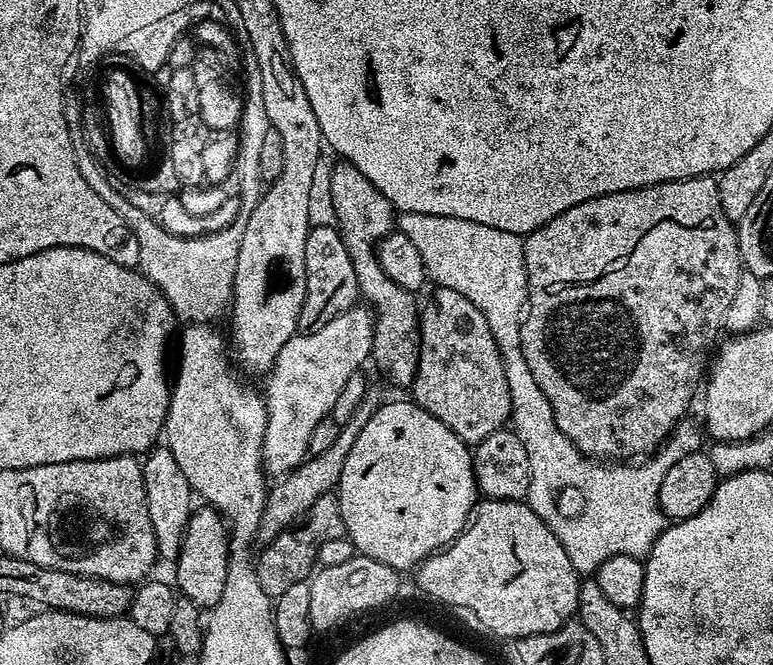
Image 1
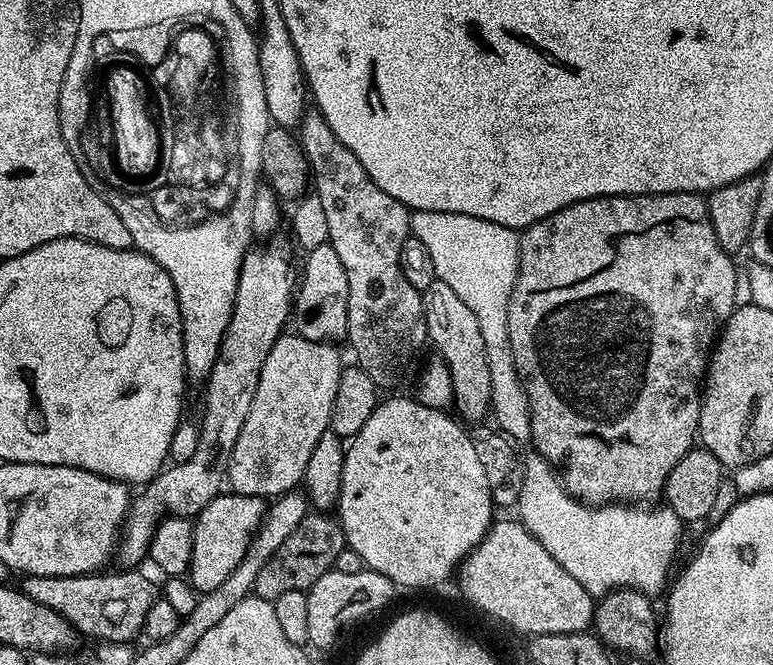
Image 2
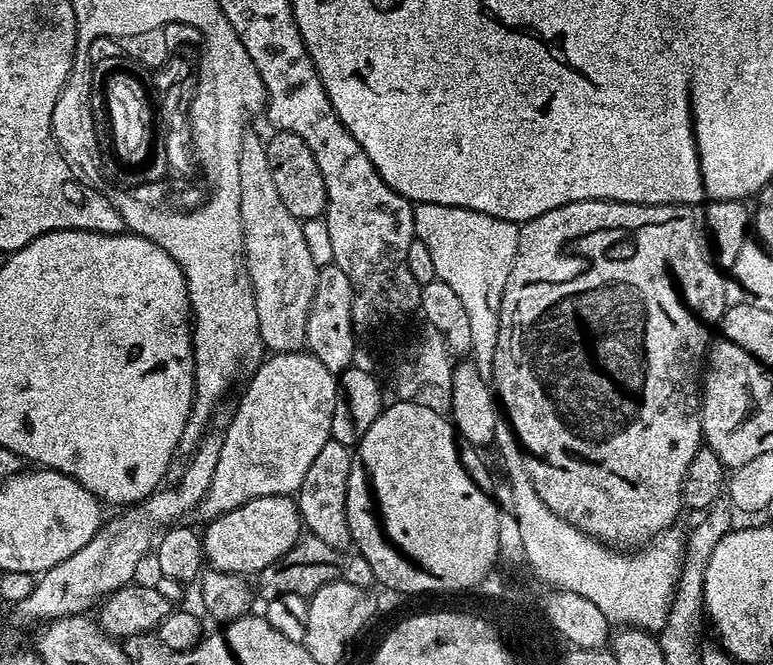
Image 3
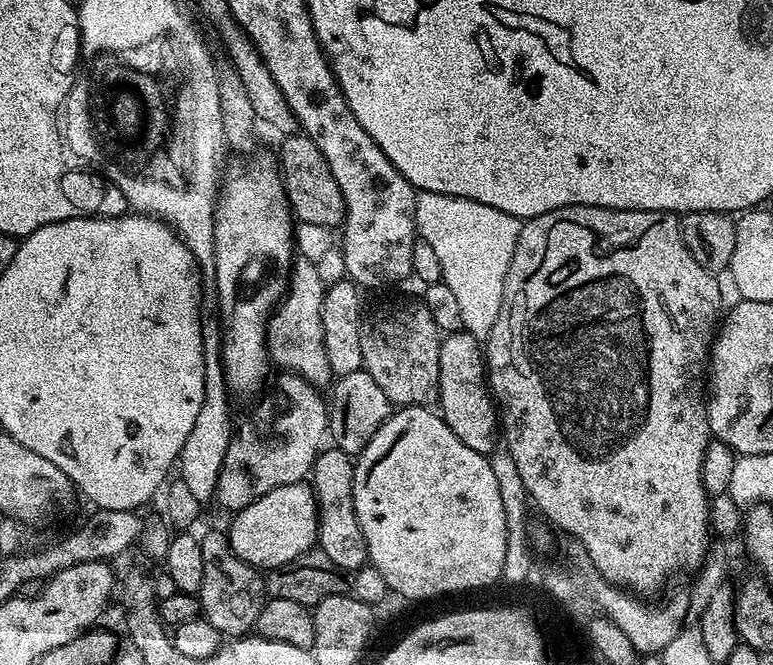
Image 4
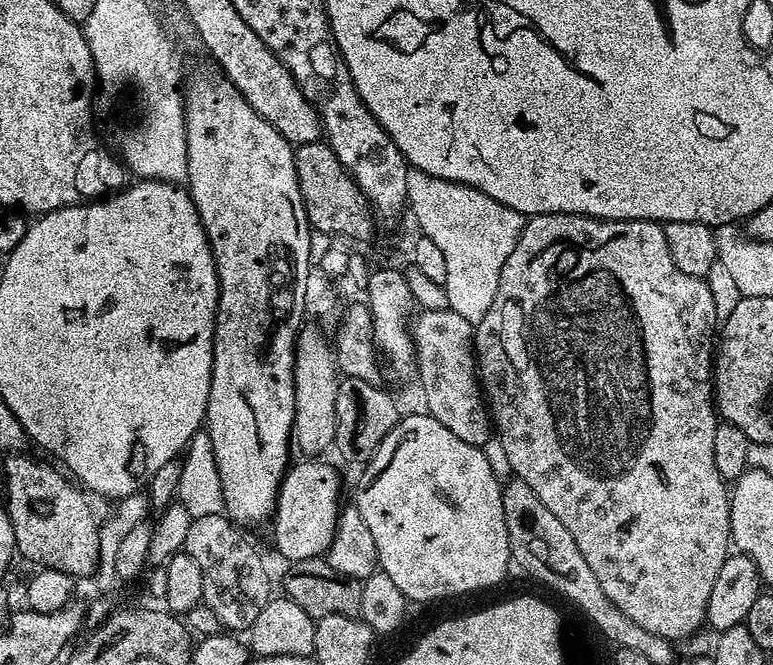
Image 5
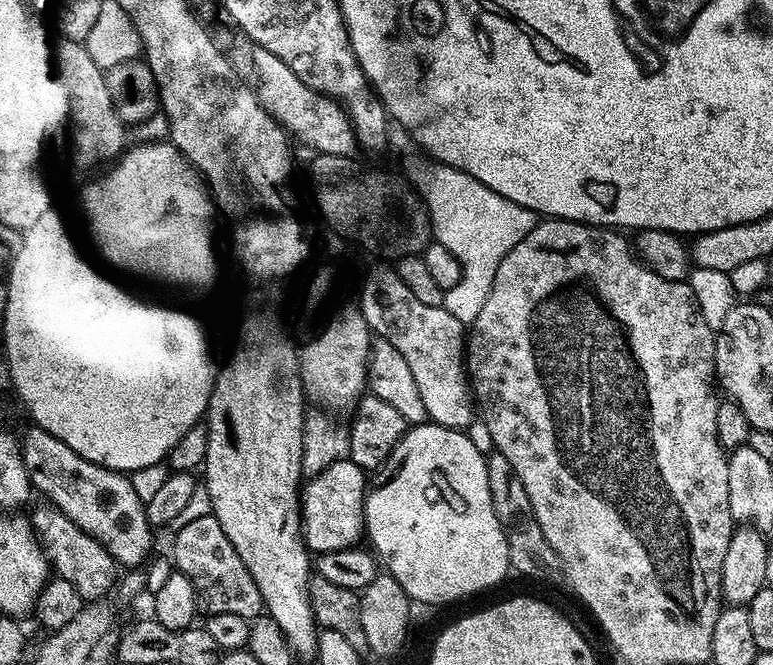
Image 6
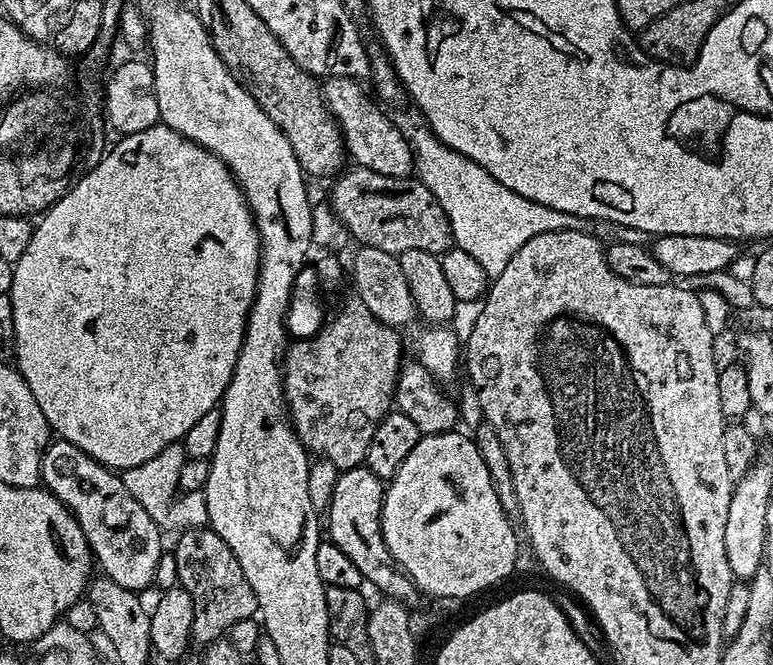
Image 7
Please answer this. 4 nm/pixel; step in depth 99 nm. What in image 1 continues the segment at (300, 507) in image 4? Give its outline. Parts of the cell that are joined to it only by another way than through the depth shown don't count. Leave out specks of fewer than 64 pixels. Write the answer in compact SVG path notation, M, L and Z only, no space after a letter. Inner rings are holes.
M200 507L193 511L188 529L184 531L184 545L180 547L180 557L174 561L176 568L174 584L183 596L193 600L200 609L211 610L216 607L222 594L224 579L228 573L230 528L225 517L215 508Z

